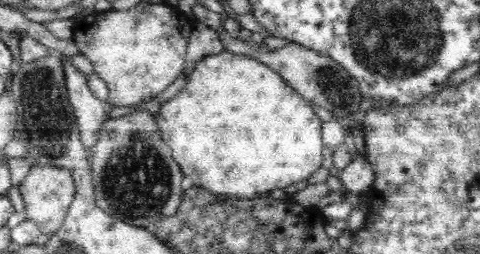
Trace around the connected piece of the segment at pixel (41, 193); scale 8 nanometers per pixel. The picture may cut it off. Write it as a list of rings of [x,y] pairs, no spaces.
[[[34,164],[28,176],[18,185],[24,203],[27,219],[35,222],[44,234],[53,235],[66,218],[72,201],[78,196],[75,192],[74,178],[70,170],[55,166]]]

